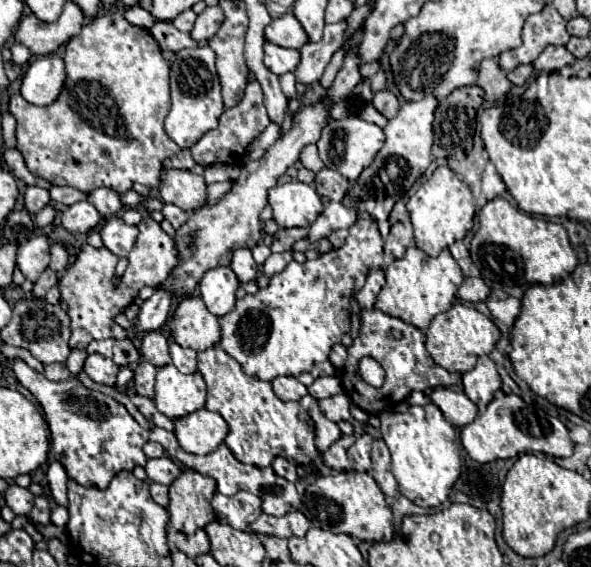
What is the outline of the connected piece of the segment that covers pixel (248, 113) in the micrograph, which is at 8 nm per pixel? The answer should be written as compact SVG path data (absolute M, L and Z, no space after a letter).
M253 81L253 83L245 89L243 99L241 99L235 107L225 109L223 117L219 119L219 127L213 129L211 133L205 133L205 135L191 147L193 161L199 163L201 167L209 167L209 165L215 165L215 163L241 165L241 163L243 163L243 157L245 157L245 153L247 153L247 145L249 145L257 135L261 135L267 125L269 125L269 117L267 117L265 105L263 105L261 85L259 85L257 81Z

